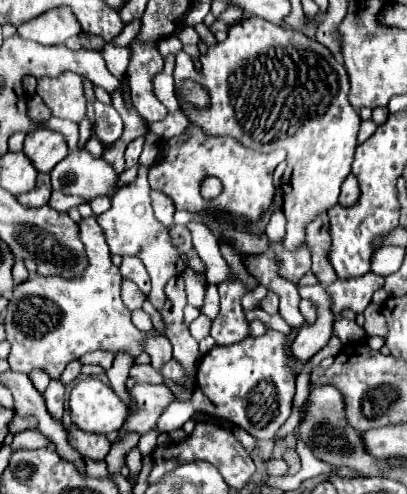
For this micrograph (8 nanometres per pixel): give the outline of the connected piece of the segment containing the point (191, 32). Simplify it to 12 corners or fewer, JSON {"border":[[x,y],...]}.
{"border":[[184,27],[177,36],[183,45],[198,45],[199,35],[194,28]]}

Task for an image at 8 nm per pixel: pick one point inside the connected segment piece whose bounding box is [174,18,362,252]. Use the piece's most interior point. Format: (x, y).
(311, 118)

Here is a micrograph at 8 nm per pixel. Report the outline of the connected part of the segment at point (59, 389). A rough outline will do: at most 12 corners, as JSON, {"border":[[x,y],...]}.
{"border":[[54,378],[46,388],[46,406],[62,418],[64,384]]}

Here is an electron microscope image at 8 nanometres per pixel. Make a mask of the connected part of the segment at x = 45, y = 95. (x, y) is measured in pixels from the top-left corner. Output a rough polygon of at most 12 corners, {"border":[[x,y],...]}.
{"border":[[40,78],[36,92],[58,118],[86,116],[82,78]]}

